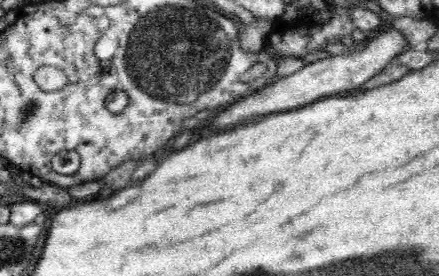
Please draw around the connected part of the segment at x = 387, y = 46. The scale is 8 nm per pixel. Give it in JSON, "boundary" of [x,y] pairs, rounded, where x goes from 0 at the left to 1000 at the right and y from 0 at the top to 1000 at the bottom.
{"boundary":[[[888,101],[850,134],[847,149],[841,149],[822,185],[809,185],[797,199],[754,199],[749,210],[722,225],[704,225],[667,268],[622,293],[604,319],[590,322],[581,348],[558,351],[540,377],[522,384],[476,457],[481,464],[513,464],[513,457],[576,435],[581,420],[617,417],[622,406],[645,406],[645,399],[667,399],[667,391],[692,391],[699,388],[699,377],[740,355],[790,341],[850,283],[863,257],[875,254],[923,174],[934,174],[925,130],[916,116]]]}

